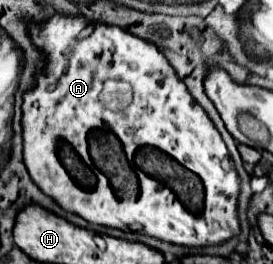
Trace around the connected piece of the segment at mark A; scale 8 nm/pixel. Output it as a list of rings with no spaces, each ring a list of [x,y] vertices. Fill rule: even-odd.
[[[79,16],[53,18],[49,26],[33,26],[31,30],[35,46],[47,56],[45,70],[35,76],[37,88],[23,96],[23,156],[33,182],[63,210],[81,216],[89,224],[119,228],[123,232],[139,232],[187,248],[217,246],[233,236],[239,236],[241,224],[237,200],[241,180],[235,164],[225,164],[225,160],[229,160],[229,150],[205,110],[193,100],[189,90],[185,90],[185,84],[177,78],[177,74],[169,70],[169,62],[161,58],[157,46],[149,46],[149,42],[133,38],[133,34],[117,30],[117,26],[95,26],[95,36],[79,38],[83,28],[85,20]],[[109,78],[119,78],[133,86],[133,100],[121,112],[111,112],[99,102],[103,82]],[[91,130],[113,132],[121,140],[129,162],[133,162],[133,156],[141,146],[159,148],[179,160],[179,164],[203,180],[203,212],[199,216],[187,212],[171,188],[161,186],[157,178],[147,176],[143,170],[137,170],[141,184],[139,198],[127,204],[119,202],[109,186],[109,180],[93,166],[89,156],[87,134]],[[59,142],[67,142],[95,172],[95,190],[81,188],[67,174],[57,156]]]

